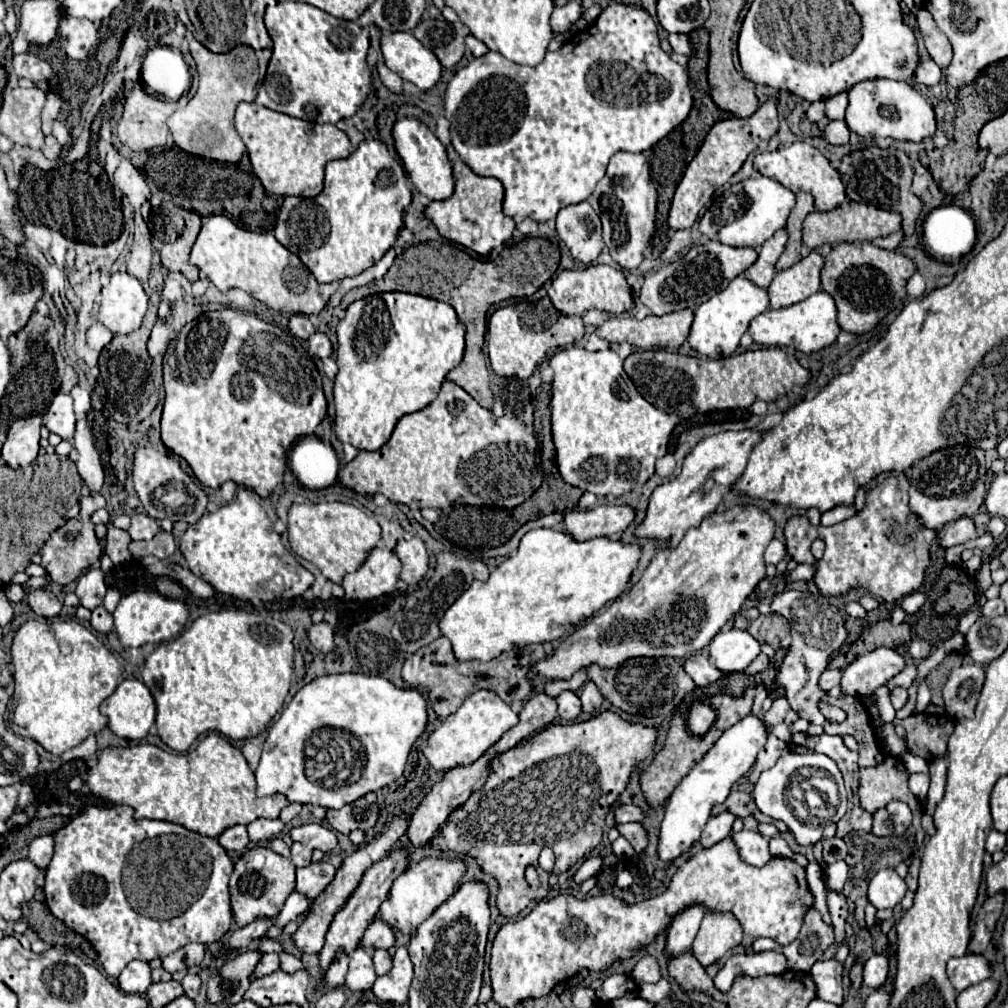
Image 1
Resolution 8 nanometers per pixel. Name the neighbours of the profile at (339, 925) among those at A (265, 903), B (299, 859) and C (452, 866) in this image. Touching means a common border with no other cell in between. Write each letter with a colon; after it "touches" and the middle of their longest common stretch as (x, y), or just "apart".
A: apart
B: apart
C: touches (387, 892)

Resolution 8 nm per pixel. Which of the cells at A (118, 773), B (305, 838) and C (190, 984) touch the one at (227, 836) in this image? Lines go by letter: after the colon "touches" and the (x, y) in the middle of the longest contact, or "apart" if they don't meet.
A: touches (230, 826)
B: apart
C: apart

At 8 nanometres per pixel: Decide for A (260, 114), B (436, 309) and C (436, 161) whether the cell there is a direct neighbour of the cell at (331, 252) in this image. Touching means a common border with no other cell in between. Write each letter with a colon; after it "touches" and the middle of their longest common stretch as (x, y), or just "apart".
A: touches (324, 171)
B: apart
C: touches (406, 174)

